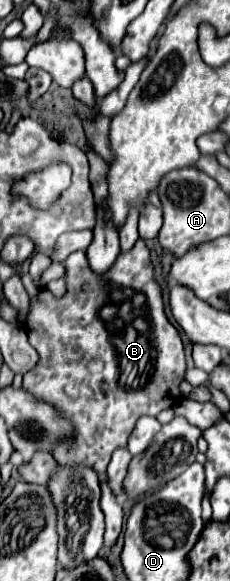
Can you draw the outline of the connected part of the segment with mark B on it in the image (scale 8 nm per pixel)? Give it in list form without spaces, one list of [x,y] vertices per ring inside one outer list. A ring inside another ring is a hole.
[[[142,239],[136,243],[136,249],[120,253],[116,265],[112,267],[112,275],[108,273],[108,277],[96,277],[96,273],[88,269],[84,251],[74,251],[68,255],[64,267],[64,297],[54,297],[48,289],[40,289],[38,295],[30,299],[30,309],[22,327],[40,359],[36,367],[24,375],[24,387],[38,399],[56,405],[76,425],[74,447],[66,449],[66,445],[62,445],[54,453],[54,459],[72,469],[90,467],[102,477],[110,463],[112,451],[126,447],[126,441],[142,415],[156,417],[160,411],[180,403],[180,383],[186,373],[184,347],[176,327],[166,319],[162,293],[154,281],[150,251]]]

